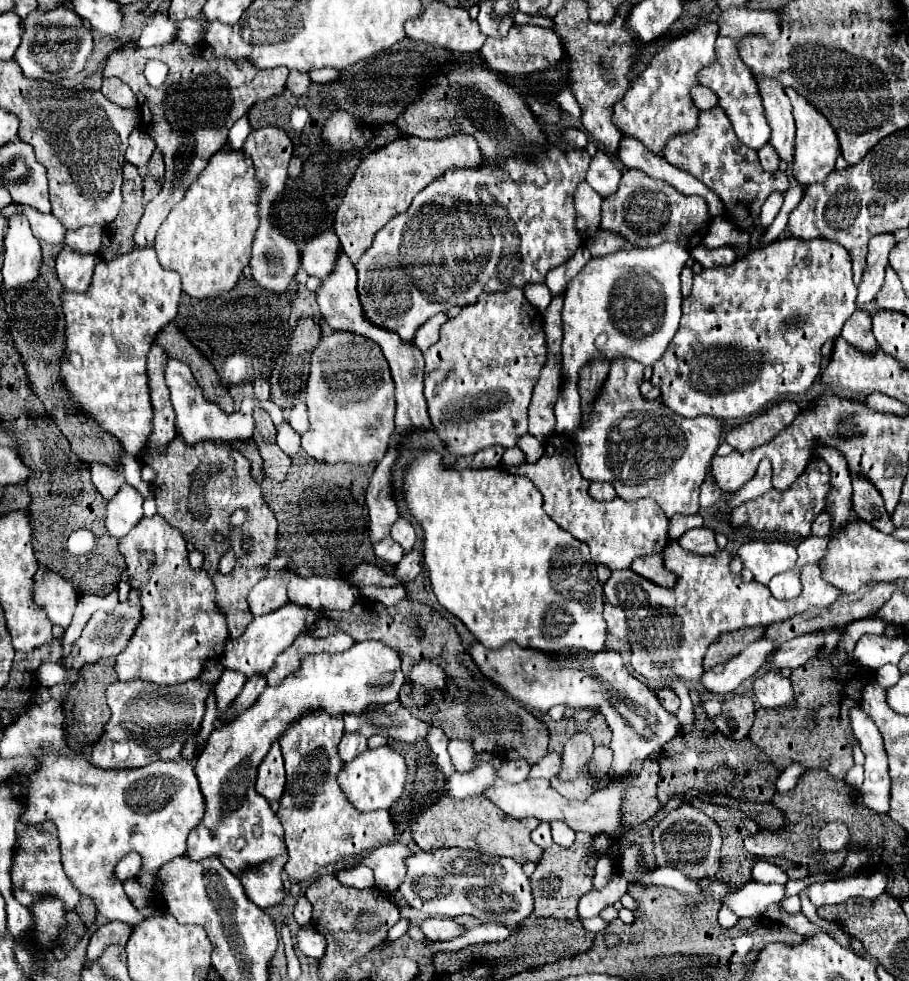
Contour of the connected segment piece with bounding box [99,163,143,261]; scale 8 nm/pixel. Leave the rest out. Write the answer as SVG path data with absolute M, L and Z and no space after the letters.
M127 163L123 167L123 205L113 223L109 223L107 231L103 231L103 243L99 249L99 257L109 261L117 255L129 253L133 243L133 233L143 213L143 179L135 165Z

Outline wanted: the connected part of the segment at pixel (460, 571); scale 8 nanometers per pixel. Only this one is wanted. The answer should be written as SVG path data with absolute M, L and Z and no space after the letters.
M419 453L415 463L409 467L405 477L405 501L411 507L415 519L419 521L421 529L425 531L425 551L423 551L423 563L429 569L431 589L441 603L453 617L461 619L465 627L473 633L473 637L485 645L487 649L499 649L507 641L515 641L521 647L539 649L547 653L559 653L563 649L587 649L593 653L599 653L601 649L607 649L607 625L603 619L603 583L597 579L595 563L589 555L589 547L575 537L571 537L567 531L559 529L559 525L543 511L543 495L535 489L535 485L523 477L523 475L509 475L499 469L465 469L465 471L453 471L441 467L441 455L431 453Z

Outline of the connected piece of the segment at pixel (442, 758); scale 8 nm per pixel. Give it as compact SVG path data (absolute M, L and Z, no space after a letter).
M433 727L425 739L429 743L429 749L433 751L435 763L445 771L445 775L451 775L455 769L449 761L449 753L447 753L447 735L439 727Z

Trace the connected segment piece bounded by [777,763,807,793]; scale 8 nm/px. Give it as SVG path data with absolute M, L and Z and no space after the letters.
M793 763L791 767L787 767L787 769L779 775L779 779L777 779L777 791L779 791L779 793L791 791L791 789L799 783L799 779L803 777L805 771L807 771L807 769L805 769L801 763Z

